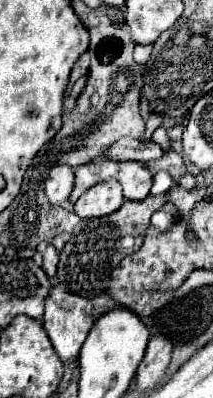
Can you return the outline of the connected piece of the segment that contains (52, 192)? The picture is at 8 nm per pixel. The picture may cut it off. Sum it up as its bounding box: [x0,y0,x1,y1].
[44,166,74,206]

